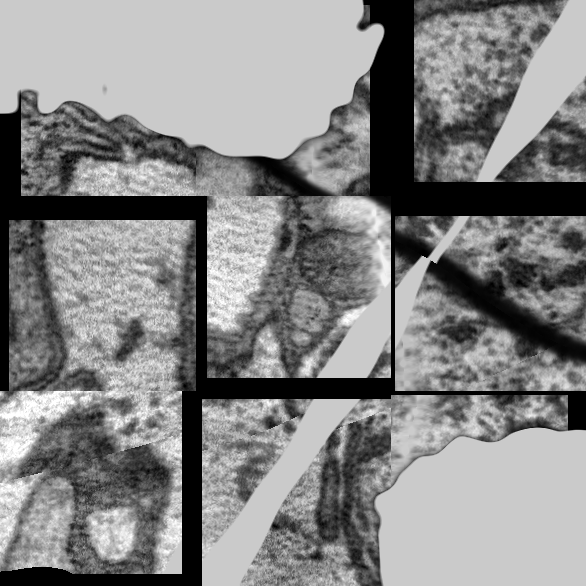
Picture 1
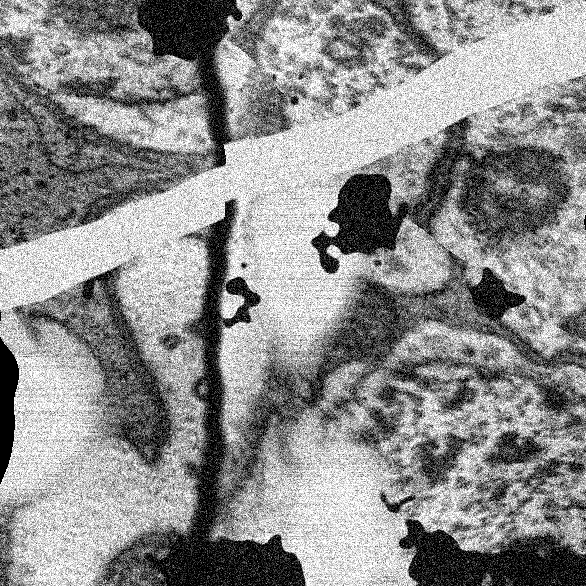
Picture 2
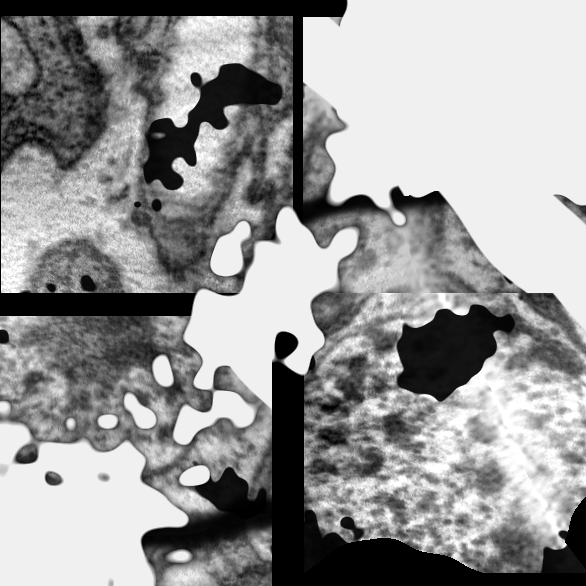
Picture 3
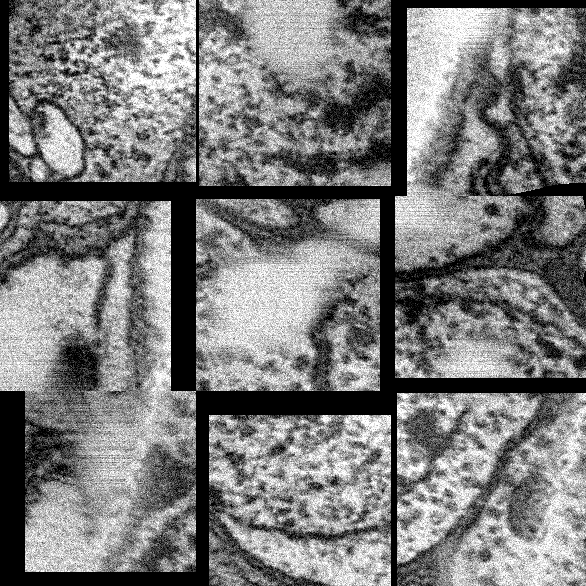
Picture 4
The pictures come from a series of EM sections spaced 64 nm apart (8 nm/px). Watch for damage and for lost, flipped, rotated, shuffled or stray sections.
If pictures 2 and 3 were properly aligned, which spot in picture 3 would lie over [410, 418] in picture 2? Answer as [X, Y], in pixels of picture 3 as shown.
[372, 381]

